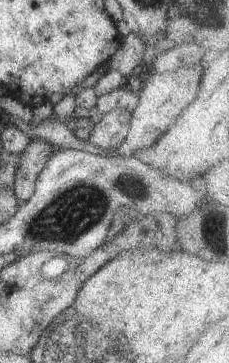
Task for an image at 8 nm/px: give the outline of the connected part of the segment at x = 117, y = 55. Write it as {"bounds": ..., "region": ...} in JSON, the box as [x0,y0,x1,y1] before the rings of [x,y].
{"bounds":[107,33,146,80],"region":[[[130,33],[122,37],[118,50],[115,50],[107,62],[109,70],[117,70],[128,80],[143,67],[142,58],[146,47],[137,34]]]}

